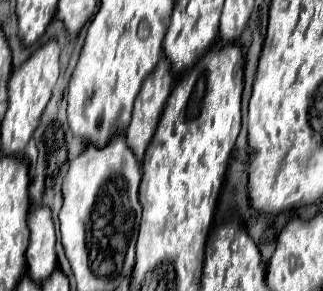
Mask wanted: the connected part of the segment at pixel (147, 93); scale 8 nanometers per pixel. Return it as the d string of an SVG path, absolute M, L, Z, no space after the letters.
M160 59L160 63L152 71L152 75L148 75L148 79L144 81L144 85L136 97L132 123L126 131L126 141L132 147L138 163L142 163L146 147L156 133L160 115L162 115L166 99L172 91L172 85L174 85L174 79L172 79L168 61Z

